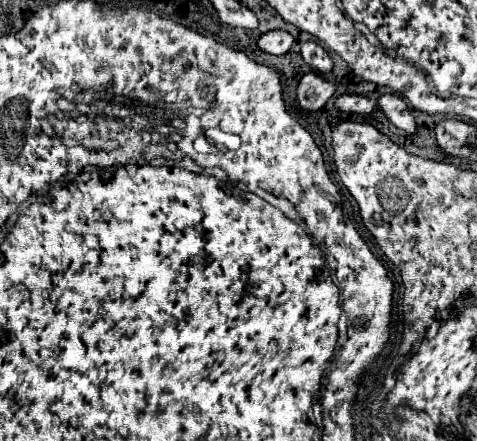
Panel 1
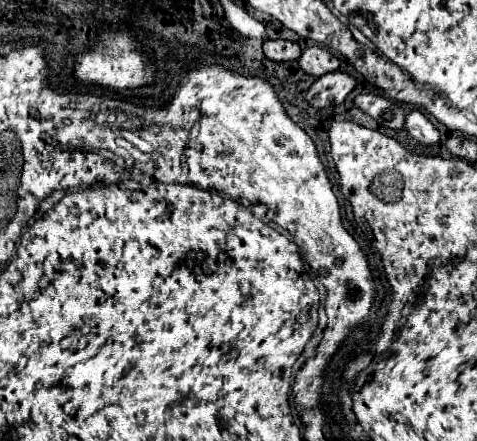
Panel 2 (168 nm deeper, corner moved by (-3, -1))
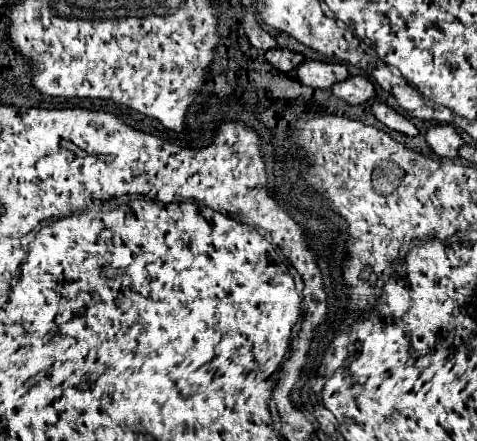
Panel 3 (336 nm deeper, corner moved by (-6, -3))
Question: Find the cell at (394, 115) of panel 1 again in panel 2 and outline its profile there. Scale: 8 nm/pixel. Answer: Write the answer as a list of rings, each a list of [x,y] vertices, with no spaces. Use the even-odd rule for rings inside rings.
[[[411,109],[405,113],[405,129],[419,141],[419,143],[437,143],[439,131],[433,127],[433,123],[419,111]]]

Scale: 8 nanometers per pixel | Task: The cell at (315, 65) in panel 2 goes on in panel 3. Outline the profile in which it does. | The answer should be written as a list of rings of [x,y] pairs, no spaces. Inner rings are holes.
[[[304,61],[296,69],[298,81],[312,89],[330,89],[334,83],[340,83],[348,77],[348,69],[342,63],[324,63],[324,61]]]

